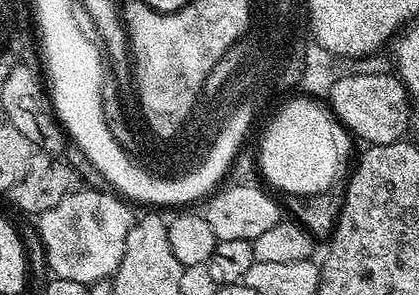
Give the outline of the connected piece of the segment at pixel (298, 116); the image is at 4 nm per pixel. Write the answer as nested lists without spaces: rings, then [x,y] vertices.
[[[294,98],[291,102],[283,101],[278,110],[273,111],[270,123],[262,134],[262,147],[258,150],[258,162],[262,165],[262,174],[283,195],[290,194],[325,194],[338,178],[338,169],[342,166],[342,145],[348,139],[347,131],[337,121],[325,105],[314,98]]]

